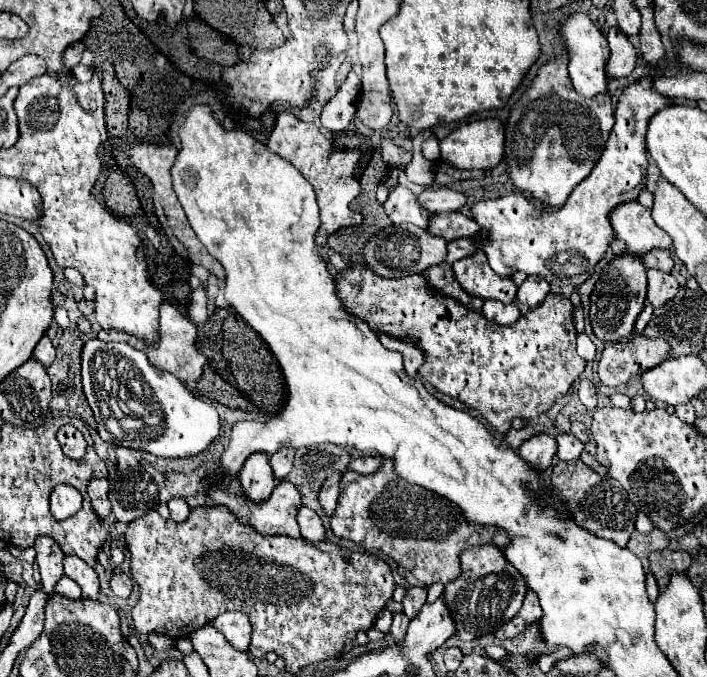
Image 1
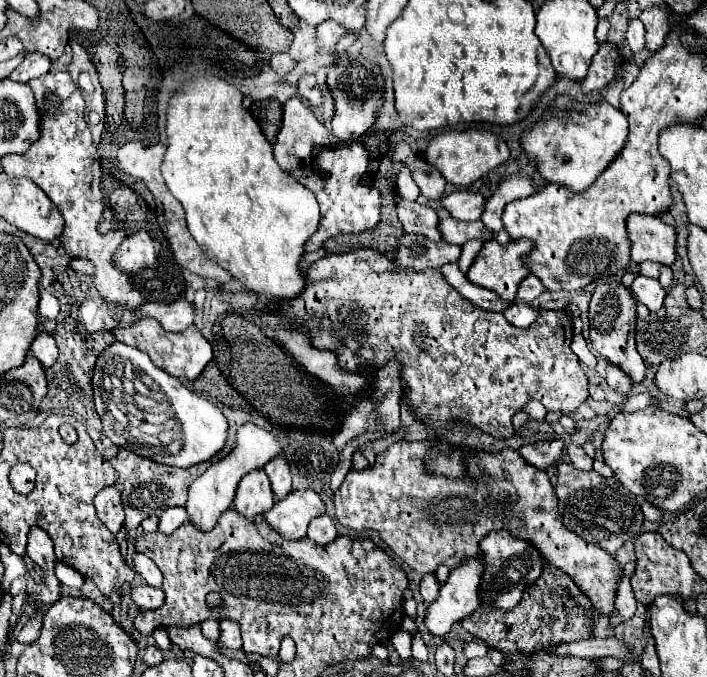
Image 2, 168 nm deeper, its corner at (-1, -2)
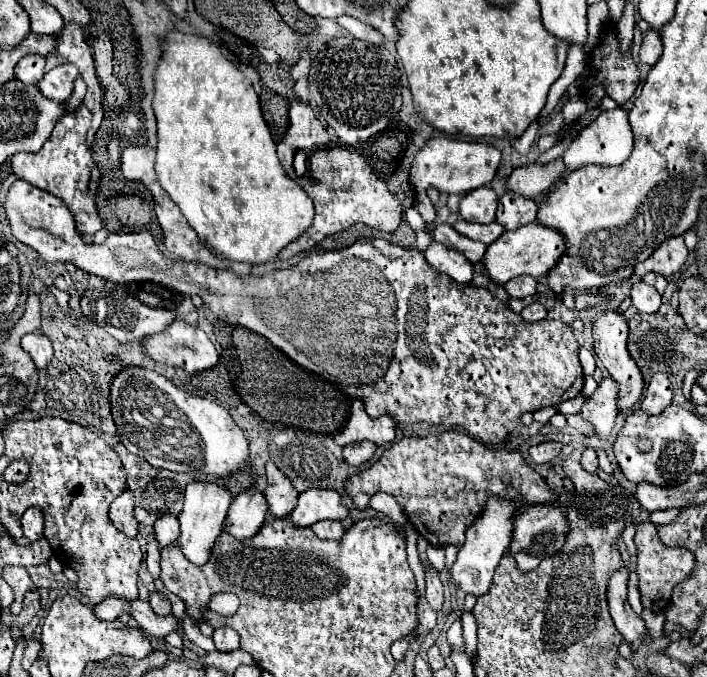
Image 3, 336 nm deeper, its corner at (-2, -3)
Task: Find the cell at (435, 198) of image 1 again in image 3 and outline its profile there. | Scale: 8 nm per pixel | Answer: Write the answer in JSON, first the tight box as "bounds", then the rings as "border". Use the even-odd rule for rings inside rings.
{"bounds":[459,186,499,224],"border":[[[481,186],[481,188],[475,188],[473,192],[463,196],[463,200],[459,204],[459,214],[467,222],[491,224],[491,222],[495,222],[497,204],[499,204],[499,198],[497,198],[495,190]]]}

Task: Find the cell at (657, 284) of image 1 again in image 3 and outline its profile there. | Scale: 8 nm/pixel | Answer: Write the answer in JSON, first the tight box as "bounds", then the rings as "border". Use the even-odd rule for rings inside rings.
{"bounds":[631,282,661,314],"border":[[[637,282],[631,288],[631,302],[639,312],[655,314],[661,306],[661,294],[657,290],[653,290],[653,286],[649,286],[645,282]]]}

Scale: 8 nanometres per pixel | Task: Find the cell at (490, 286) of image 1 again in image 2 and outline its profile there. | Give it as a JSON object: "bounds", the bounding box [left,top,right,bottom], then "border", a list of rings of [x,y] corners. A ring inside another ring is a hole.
{"bounds":[466,239,532,303],"border":[[[496,239],[488,241],[476,261],[470,265],[466,279],[474,285],[494,291],[504,301],[514,303],[520,281],[528,277],[528,267],[522,263],[522,257],[532,249],[528,239],[510,241],[506,247]]]}

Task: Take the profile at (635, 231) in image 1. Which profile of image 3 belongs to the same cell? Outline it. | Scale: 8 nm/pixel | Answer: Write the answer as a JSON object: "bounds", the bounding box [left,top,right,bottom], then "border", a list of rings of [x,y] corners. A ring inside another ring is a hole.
{"bounds":[635,236,689,278],"border":[[[683,236],[669,238],[647,260],[643,260],[635,266],[635,274],[639,278],[643,278],[643,274],[647,274],[647,272],[655,272],[655,274],[661,274],[661,276],[669,278],[671,274],[681,270],[687,256],[689,256],[689,250],[683,242]]]}

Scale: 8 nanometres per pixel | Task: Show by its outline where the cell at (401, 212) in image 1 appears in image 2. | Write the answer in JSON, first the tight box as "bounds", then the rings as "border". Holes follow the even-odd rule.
{"bounds":[396,201,442,241],"border":[[[398,201],[396,211],[406,233],[420,233],[432,241],[442,239],[438,231],[438,215],[432,207],[418,201]]]}

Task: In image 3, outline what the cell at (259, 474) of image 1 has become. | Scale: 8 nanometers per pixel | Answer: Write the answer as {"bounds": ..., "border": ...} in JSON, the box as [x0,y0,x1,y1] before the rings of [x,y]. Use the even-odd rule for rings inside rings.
{"bounds":[223,488,267,540],"border":[[[247,488],[231,502],[227,518],[223,522],[223,530],[237,540],[251,538],[265,522],[265,512],[267,502],[263,494],[257,488]]]}

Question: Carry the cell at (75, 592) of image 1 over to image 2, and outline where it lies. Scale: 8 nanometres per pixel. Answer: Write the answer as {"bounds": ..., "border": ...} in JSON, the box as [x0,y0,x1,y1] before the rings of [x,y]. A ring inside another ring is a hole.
{"bounds":[56,563,84,591],"border":[[[58,563],[56,565],[56,577],[64,587],[70,587],[74,591],[78,591],[84,585],[84,577],[80,571],[76,571],[74,567],[66,565],[66,563]]]}

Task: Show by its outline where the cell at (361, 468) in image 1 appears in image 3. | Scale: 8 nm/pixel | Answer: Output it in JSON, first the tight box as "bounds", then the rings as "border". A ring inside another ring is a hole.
{"bounds":[343,442,377,466],"border":[[[355,442],[343,448],[343,458],[349,466],[361,466],[373,458],[375,450],[377,450],[377,444],[373,442]]]}

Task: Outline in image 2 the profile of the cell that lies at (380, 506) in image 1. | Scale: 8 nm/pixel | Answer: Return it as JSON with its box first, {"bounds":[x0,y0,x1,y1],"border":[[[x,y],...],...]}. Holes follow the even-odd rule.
{"bounds":[334,441,622,615],"border":[[[430,441],[420,443],[392,443],[384,453],[378,453],[376,463],[362,471],[350,471],[342,483],[342,487],[334,493],[336,519],[354,531],[378,531],[382,541],[398,555],[406,565],[410,565],[418,575],[436,573],[440,565],[446,565],[450,571],[460,567],[464,559],[474,557],[478,553],[478,541],[492,531],[508,531],[512,537],[522,537],[538,549],[544,557],[544,563],[560,567],[564,573],[572,577],[576,585],[590,597],[596,609],[602,615],[610,615],[614,609],[616,585],[622,575],[622,567],[616,563],[612,555],[602,551],[600,547],[586,543],[578,533],[572,533],[566,525],[562,525],[562,517],[558,511],[558,499],[548,475],[534,465],[526,463],[518,451],[504,449],[500,453],[472,453],[468,457],[468,475],[474,481],[450,481],[444,477],[434,477],[424,473],[422,457],[426,455]]]}

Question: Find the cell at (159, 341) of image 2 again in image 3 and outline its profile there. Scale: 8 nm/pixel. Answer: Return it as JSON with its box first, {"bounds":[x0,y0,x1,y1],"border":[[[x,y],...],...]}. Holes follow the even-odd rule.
{"bounds":[143,320,219,374],"border":[[[179,320],[161,334],[147,338],[143,350],[153,360],[179,366],[189,374],[213,368],[219,362],[219,354],[207,334],[197,326],[189,326]]]}

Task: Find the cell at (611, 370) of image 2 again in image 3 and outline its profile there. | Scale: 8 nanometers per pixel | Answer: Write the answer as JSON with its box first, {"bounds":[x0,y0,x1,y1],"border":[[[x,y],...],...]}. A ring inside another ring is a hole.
{"bounds":[581,378,617,440],"border":[[[603,378],[599,382],[599,388],[583,402],[581,416],[589,424],[593,424],[601,440],[609,438],[613,430],[615,416],[617,416],[615,400],[617,400],[617,382],[613,382],[613,378]]]}

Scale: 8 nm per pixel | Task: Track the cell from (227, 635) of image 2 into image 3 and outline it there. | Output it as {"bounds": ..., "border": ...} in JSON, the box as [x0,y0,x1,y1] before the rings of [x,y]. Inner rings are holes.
{"bounds":[213,628,239,652],"border":[[[217,628],[213,642],[219,652],[233,652],[239,648],[239,634],[233,628]]]}

